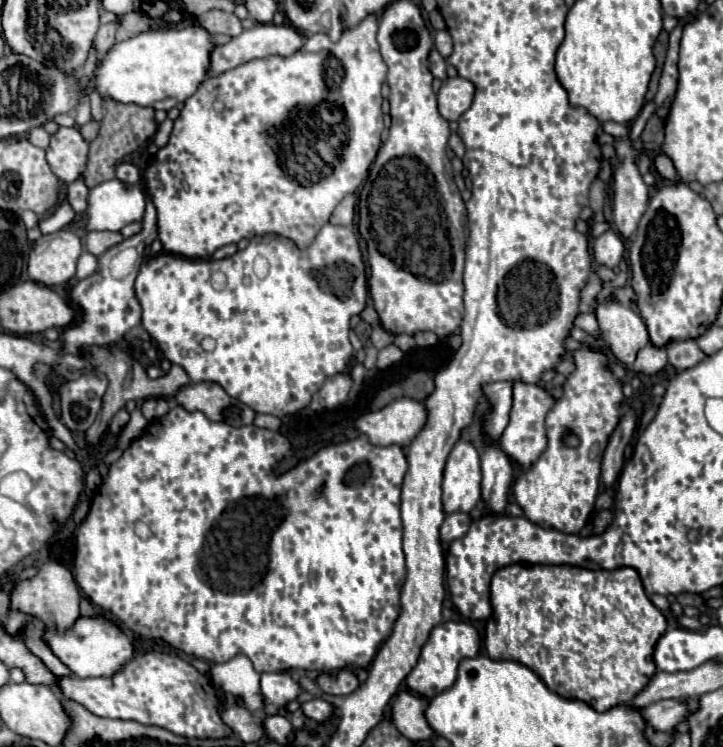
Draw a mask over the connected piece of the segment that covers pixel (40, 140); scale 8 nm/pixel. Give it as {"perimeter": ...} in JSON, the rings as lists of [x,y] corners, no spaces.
{"perimeter":[[[43,127],[31,129],[31,131],[29,131],[29,141],[31,141],[35,147],[47,149],[47,145],[49,145],[49,133],[47,133]]]}

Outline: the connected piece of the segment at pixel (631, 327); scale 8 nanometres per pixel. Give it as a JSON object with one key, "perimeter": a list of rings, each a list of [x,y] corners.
{"perimeter":[[[605,301],[595,311],[601,331],[601,347],[609,349],[617,361],[631,365],[637,351],[649,343],[647,327],[639,313],[619,301]]]}

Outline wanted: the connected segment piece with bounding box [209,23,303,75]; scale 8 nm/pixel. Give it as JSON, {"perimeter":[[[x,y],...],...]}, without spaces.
{"perimeter":[[[259,23],[253,29],[243,31],[239,37],[233,37],[229,43],[225,45],[217,45],[211,53],[211,69],[209,73],[223,73],[229,69],[235,69],[251,59],[257,57],[271,57],[271,55],[281,55],[281,57],[289,57],[295,51],[299,51],[303,47],[303,37],[291,27],[291,25],[273,25],[273,23]]]}

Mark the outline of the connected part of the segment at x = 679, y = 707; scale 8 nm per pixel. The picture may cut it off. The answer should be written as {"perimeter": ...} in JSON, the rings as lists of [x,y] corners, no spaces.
{"perimeter":[[[671,699],[671,701],[655,701],[655,705],[649,705],[643,715],[651,727],[657,731],[669,731],[673,729],[681,719],[687,709],[683,709],[683,701]]]}

